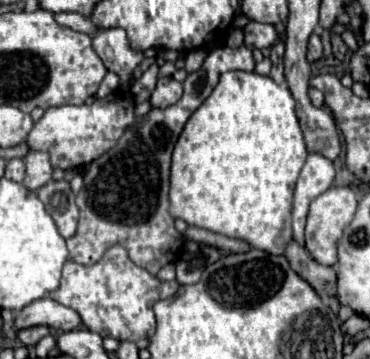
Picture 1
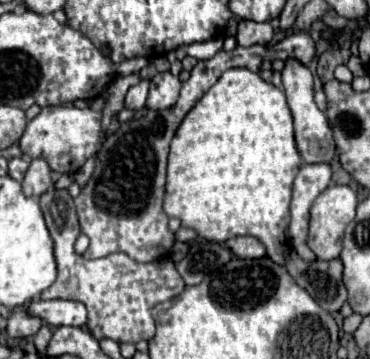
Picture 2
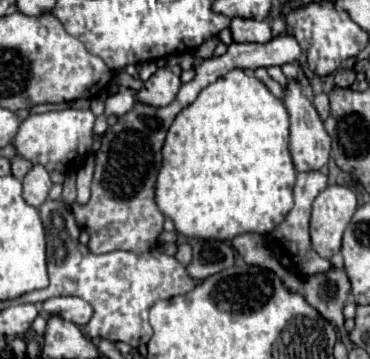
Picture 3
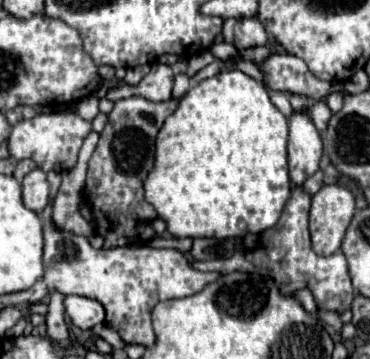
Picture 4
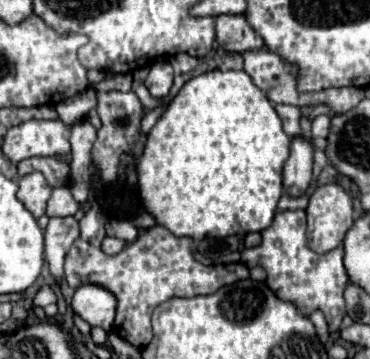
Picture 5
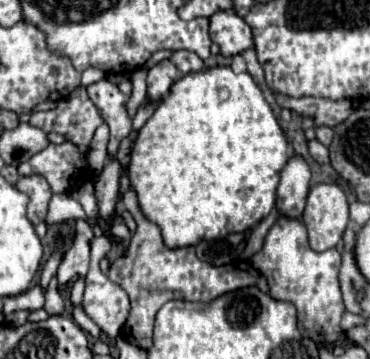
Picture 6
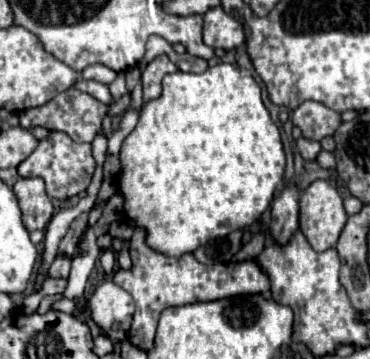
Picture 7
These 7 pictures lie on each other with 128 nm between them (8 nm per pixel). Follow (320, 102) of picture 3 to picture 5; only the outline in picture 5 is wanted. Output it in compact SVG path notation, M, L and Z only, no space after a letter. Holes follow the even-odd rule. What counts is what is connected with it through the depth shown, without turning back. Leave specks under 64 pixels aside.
M316 116L312 120L312 138L326 138L328 136L328 126L330 126L330 118L328 116Z

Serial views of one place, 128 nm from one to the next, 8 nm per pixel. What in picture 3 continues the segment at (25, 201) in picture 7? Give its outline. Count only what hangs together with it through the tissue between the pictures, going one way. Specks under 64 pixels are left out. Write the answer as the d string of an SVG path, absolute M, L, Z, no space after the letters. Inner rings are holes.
M34 164L30 172L24 176L24 200L38 208L48 198L50 188L52 188L50 174L42 164Z

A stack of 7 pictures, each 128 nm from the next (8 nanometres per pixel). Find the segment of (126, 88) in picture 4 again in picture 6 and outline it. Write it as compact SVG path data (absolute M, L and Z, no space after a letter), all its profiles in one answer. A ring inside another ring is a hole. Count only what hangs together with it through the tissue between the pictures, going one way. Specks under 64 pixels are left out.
M162 60L160 64L152 66L148 72L148 78L146 78L148 98L152 98L152 100L164 98L178 78L180 78L180 72L176 70L176 66L170 60Z

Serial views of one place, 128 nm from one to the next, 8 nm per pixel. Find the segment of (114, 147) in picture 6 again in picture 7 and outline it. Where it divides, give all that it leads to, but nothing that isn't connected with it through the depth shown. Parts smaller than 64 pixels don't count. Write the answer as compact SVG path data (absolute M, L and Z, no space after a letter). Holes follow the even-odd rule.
M88 80L86 84L84 84L84 92L88 92L90 96L94 96L96 100L100 100L102 104L112 104L112 94L110 94L110 90L108 90L108 86L106 84L102 84L102 82L96 82L96 80Z

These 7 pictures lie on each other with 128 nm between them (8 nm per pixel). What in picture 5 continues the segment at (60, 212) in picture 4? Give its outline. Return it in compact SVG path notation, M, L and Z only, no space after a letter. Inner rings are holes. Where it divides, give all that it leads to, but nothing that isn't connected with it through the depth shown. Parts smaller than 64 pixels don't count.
M74 216L64 218L50 218L48 228L44 230L46 240L46 260L50 266L50 274L54 276L56 284L60 286L64 280L64 256L70 248L70 244L80 236L80 224Z

